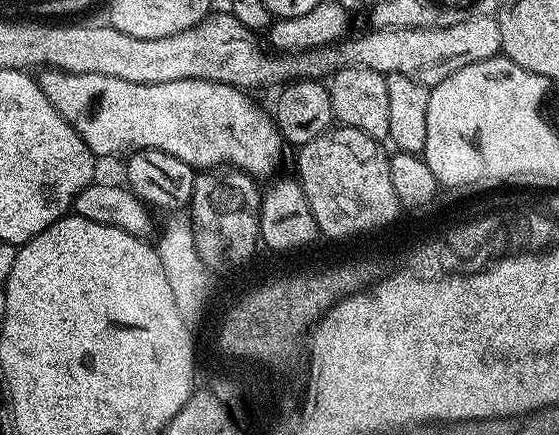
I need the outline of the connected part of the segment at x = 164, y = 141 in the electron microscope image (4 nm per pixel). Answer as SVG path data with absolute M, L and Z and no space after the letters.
M51 67L43 70L38 80L46 99L54 103L58 115L78 131L80 138L97 158L112 157L115 153L131 155L140 149L166 151L191 165L193 170L207 171L213 167L232 166L253 178L261 179L280 161L282 138L275 120L262 113L245 90L235 85L182 79L174 83L130 83L110 75L82 75L64 73Z

